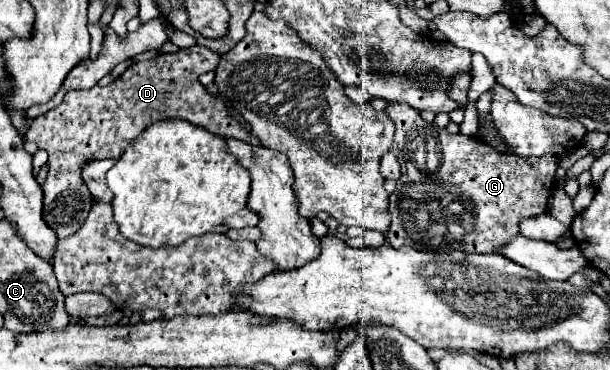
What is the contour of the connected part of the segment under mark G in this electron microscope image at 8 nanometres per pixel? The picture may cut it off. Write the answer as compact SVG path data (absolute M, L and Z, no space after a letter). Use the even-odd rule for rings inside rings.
M388 103L386 113L396 125L396 135L390 151L402 165L402 177L398 179L398 185L390 195L392 223L386 239L392 247L410 245L414 249L430 253L492 253L492 245L500 245L500 241L508 241L508 237L520 233L522 219L548 211L558 169L558 161L554 155L516 157L510 153L500 153L488 143L482 143L474 137L466 137L462 133L450 135L446 129L440 129L434 123L424 123L420 113L404 103ZM426 163L442 165L438 171L430 171L426 169Z

